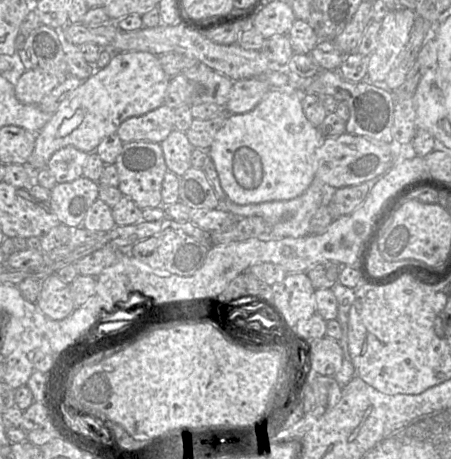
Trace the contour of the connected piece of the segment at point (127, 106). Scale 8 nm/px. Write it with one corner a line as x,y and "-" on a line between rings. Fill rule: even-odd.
139,51
115,53
107,66
97,69
82,81
74,94
36,133
34,150
26,162
32,173
32,181
51,190
57,182
46,166
56,151
72,146
95,153
100,142
116,134
125,120
144,115
165,104
170,79
155,54

